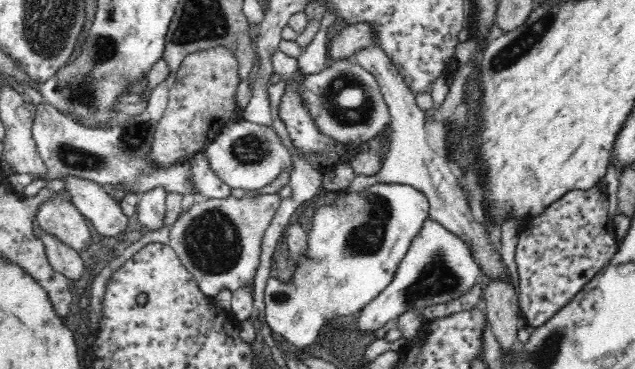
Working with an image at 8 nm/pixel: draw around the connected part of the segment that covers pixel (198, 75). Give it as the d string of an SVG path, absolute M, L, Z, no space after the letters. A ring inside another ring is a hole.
M215 46L187 54L176 70L175 84L147 157L161 165L185 164L211 144L227 125L244 119L243 110L237 104L240 82L238 56L230 46Z

